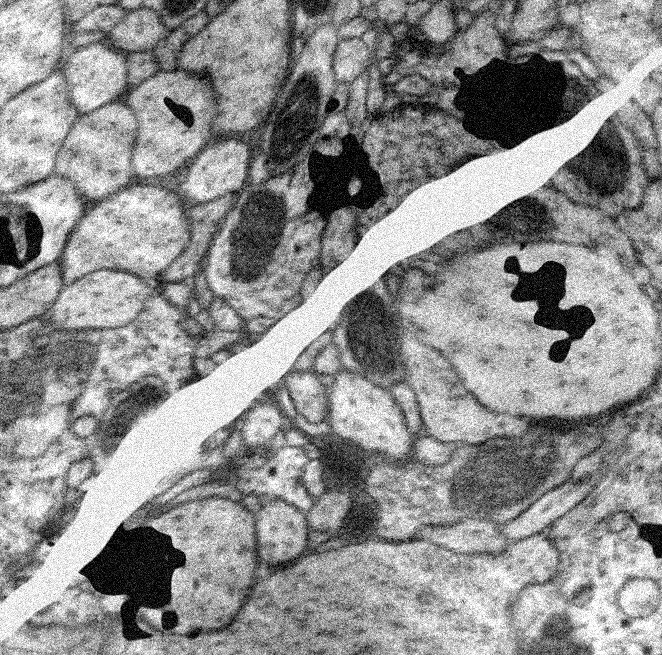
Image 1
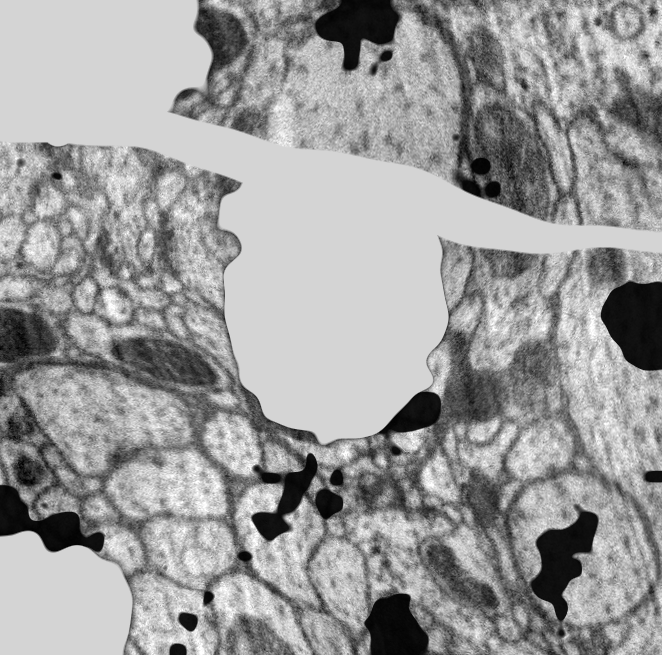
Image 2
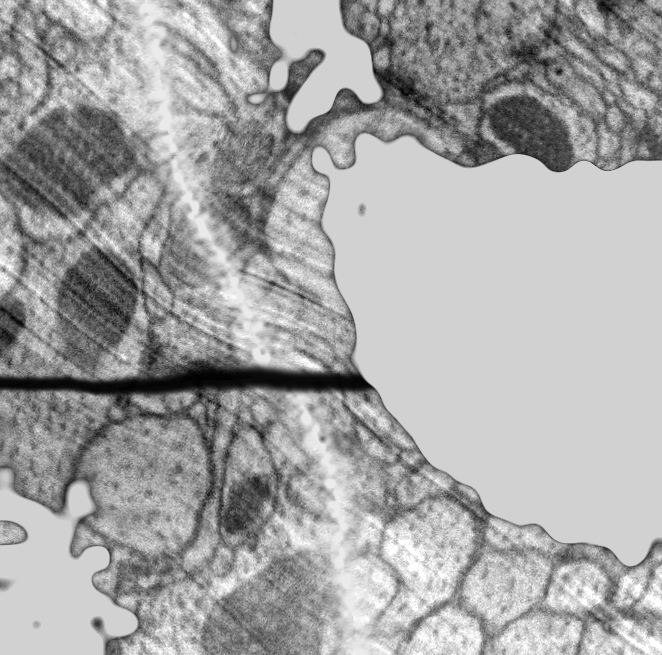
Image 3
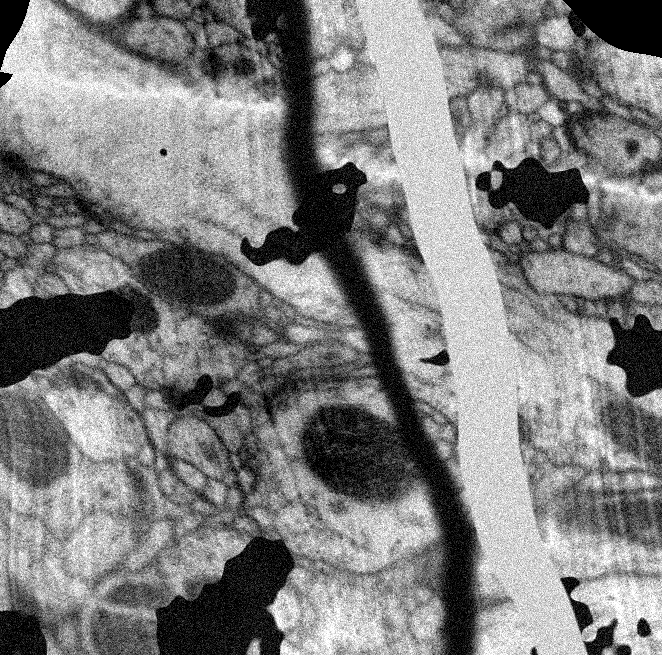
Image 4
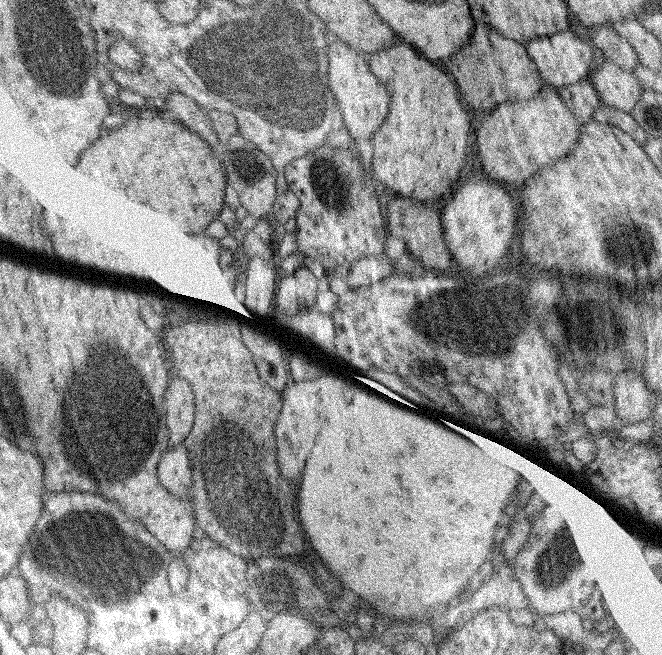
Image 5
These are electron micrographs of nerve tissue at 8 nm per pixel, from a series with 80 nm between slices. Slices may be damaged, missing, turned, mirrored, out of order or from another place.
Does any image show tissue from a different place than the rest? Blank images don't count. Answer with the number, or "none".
4

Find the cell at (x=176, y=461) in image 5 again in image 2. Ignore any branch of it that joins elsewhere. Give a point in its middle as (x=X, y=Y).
(x=562, y=159)

